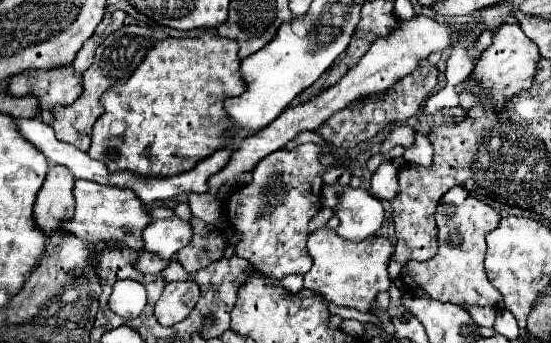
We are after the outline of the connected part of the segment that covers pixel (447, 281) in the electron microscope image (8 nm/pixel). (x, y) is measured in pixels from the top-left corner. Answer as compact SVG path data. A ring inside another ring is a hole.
M464 188L448 190L436 210L438 226L438 254L428 261L410 260L406 264L408 276L434 300L452 304L476 304L502 310L502 294L490 284L484 272L486 254L486 234L496 228L500 214L496 208L476 200Z

